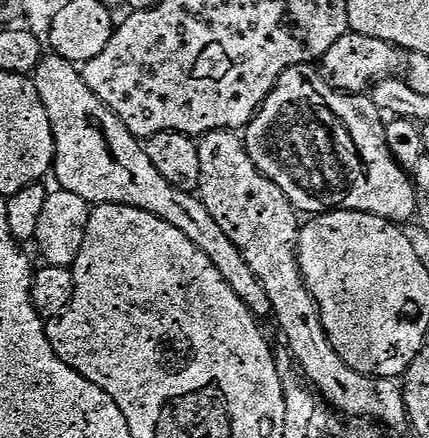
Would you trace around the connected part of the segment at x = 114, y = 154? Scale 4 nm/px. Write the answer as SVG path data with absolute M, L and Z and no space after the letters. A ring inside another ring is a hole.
M54 53L44 54L33 72L37 97L45 105L49 117L51 138L53 140L53 175L60 188L75 193L90 205L112 203L122 207L136 207L150 215L156 215L161 221L173 225L221 273L221 277L241 297L241 301L256 317L271 315L269 297L261 289L261 281L245 265L245 257L225 237L221 225L209 217L209 209L190 191L182 191L165 181L153 163L149 161L144 144L131 134L119 116L113 114L98 97L85 85L80 68L74 63L65 61Z

